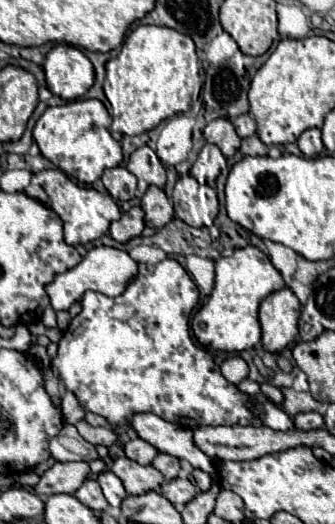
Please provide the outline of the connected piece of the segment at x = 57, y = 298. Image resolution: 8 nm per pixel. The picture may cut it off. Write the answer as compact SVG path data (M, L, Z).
M95 246L75 268L71 268L69 272L57 274L53 284L49 284L47 292L51 298L51 308L55 312L69 310L71 304L79 300L85 290L95 290L105 296L119 296L129 286L129 282L135 280L135 276L137 276L137 262L125 250L111 248L111 246Z

